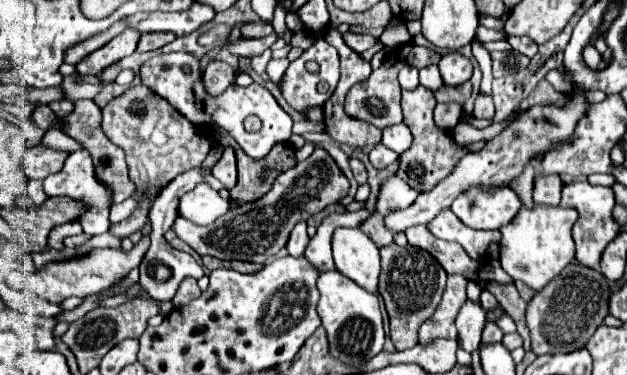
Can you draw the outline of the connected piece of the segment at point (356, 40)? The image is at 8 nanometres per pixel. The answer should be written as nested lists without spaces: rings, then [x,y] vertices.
[[[344,33],[344,41],[346,41],[346,45],[350,47],[350,49],[354,49],[356,53],[362,53],[362,51],[366,51],[366,49],[370,49],[374,43],[376,43],[376,39],[372,37],[372,35],[364,35],[364,33]]]

